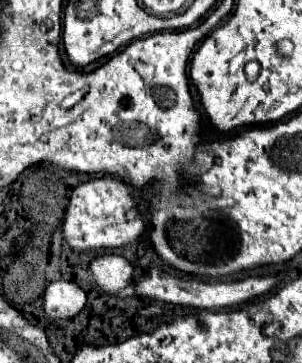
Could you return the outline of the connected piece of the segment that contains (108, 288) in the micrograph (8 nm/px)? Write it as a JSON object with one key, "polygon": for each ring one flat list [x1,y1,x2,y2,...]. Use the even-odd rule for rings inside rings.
{"polygon":[[104,254,92,260,90,264,92,276,98,284,98,288,106,294,118,294,122,292,134,276,134,268,132,264,116,254]]}

